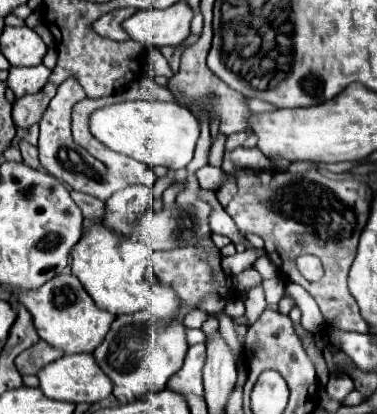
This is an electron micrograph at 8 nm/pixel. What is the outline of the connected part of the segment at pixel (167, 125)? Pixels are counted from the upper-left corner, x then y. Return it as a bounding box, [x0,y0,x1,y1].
[89,101,199,169]

